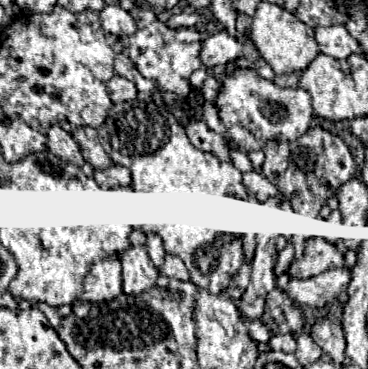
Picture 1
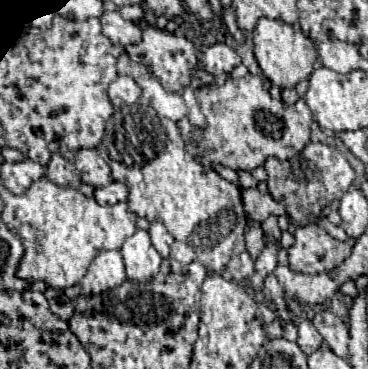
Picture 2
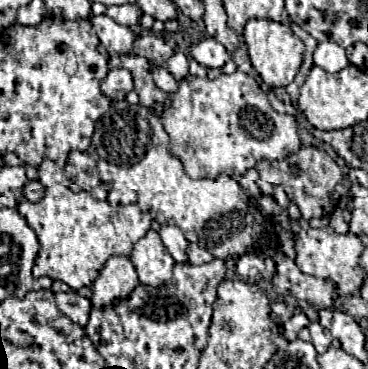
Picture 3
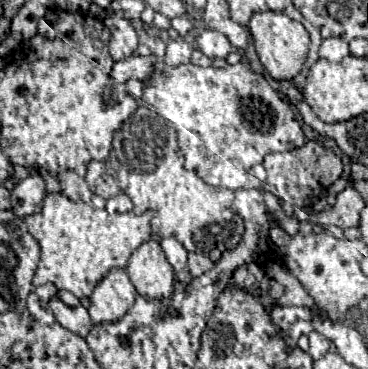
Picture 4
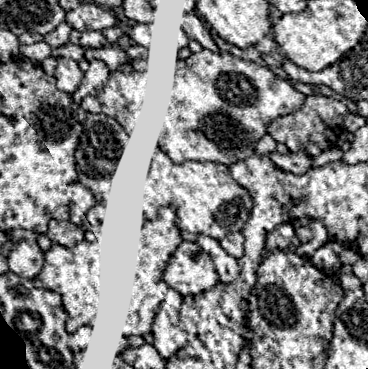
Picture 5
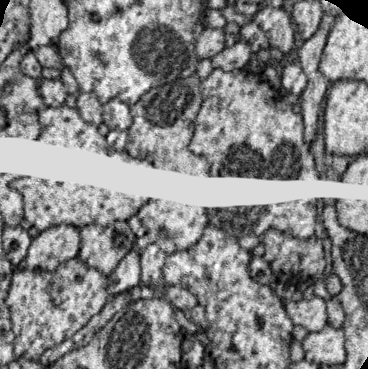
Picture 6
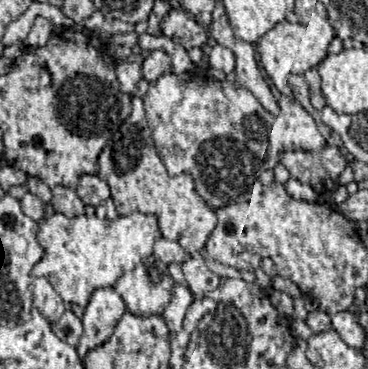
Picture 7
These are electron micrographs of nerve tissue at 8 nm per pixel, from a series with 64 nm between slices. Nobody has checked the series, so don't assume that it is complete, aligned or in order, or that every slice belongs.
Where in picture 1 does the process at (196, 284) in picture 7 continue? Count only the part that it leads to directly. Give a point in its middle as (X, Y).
(174, 268)

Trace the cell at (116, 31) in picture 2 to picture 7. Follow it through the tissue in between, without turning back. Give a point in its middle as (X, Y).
(129, 76)

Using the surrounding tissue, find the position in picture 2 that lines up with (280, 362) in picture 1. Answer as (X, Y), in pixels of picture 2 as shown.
(282, 348)

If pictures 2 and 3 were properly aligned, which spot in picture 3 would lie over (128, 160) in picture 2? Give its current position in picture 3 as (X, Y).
(117, 160)

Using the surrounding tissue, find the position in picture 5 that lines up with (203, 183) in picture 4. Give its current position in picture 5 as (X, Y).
(199, 166)

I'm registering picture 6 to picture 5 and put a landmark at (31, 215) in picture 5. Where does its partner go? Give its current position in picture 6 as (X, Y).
(86, 71)

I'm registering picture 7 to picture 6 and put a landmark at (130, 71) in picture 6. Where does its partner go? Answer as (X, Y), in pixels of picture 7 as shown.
(75, 137)

